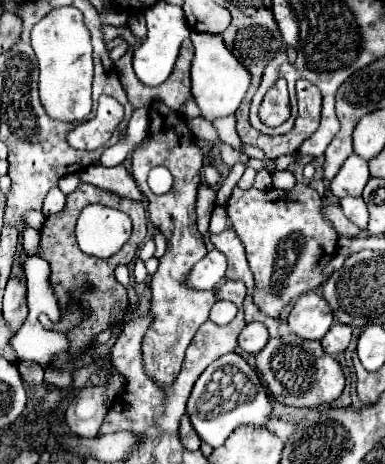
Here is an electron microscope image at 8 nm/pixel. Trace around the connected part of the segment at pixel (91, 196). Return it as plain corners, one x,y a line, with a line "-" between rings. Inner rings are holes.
80,184
72,194
68,194
64,210
58,212
56,216
48,216
46,218
46,222
44,222
42,230
40,230
40,246
36,250
36,256
40,256
46,262
50,262
50,284
52,284
52,290
56,294
56,300
58,300
58,306
60,306
60,314
64,314
66,306
72,300
78,302
84,308
82,322
76,328
72,328
70,332
66,332
66,338
70,342
68,354
72,358
82,356
90,348
96,348
96,340
94,340
96,334
100,334
102,330
110,328
112,324
118,324
118,322
124,320
124,314
126,314
126,288
116,280
114,268
118,264
128,264
136,256
136,248
140,244
140,240
138,240
138,236
134,232
130,236
130,240
122,246
122,252
114,254
108,260
100,260
100,258
84,254
76,246
74,224
76,224
76,218
82,212
82,208
88,206
88,204
102,204
102,206
110,206
110,208
126,212
130,216
132,226
134,226
136,232
140,232
140,214
146,214
146,208
144,208
142,202
126,200
122,196
116,196
114,192
96,188
92,184
-
48,220
50,220
50,224
48,224

